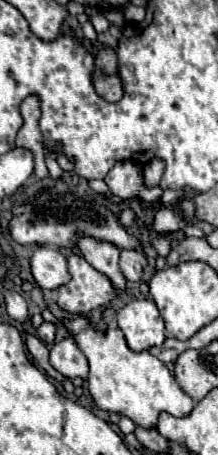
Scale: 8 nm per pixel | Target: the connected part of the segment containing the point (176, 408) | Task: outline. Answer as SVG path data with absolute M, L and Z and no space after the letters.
M75 317L73 321L65 321L65 325L89 361L91 371L87 383L99 409L125 415L143 429L155 429L159 413L163 411L175 417L191 415L195 401L181 391L169 369L149 351L131 351L119 329L107 329L107 333L99 333L87 323L85 317Z

